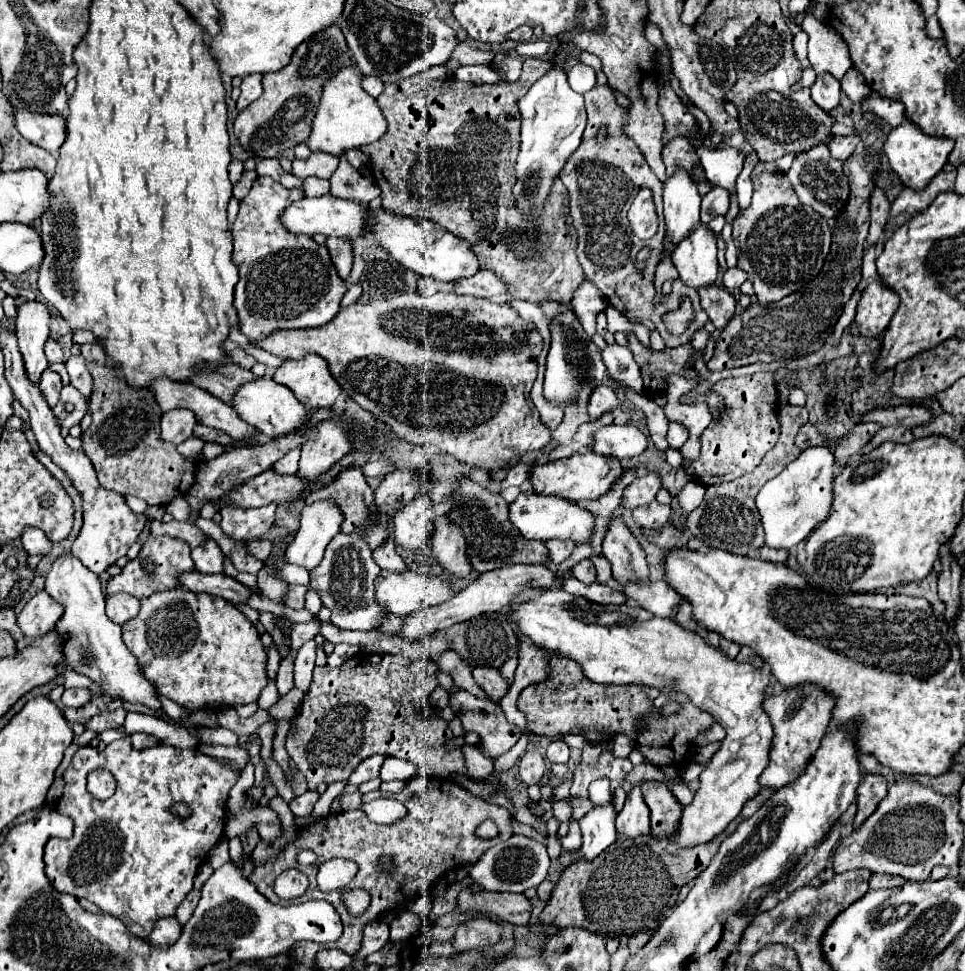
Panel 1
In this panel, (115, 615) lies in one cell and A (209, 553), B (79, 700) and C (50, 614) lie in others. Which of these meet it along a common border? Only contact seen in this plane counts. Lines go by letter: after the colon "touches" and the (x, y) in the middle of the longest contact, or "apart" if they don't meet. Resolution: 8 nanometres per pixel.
A: apart
B: apart
C: apart

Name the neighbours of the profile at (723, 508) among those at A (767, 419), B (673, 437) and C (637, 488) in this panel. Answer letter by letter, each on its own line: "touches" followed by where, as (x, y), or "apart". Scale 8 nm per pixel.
A: touches (776, 441)
B: apart
C: apart

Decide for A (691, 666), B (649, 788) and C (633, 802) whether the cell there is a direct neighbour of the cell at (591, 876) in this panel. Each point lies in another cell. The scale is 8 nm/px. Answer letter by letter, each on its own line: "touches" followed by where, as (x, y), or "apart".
A: touches (699, 844)
B: touches (658, 838)
C: touches (634, 838)

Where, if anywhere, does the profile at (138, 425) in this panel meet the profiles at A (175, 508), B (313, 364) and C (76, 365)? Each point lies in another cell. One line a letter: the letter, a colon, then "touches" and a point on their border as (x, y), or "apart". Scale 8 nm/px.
A: touches (174, 498)
B: apart
C: touches (89, 373)

